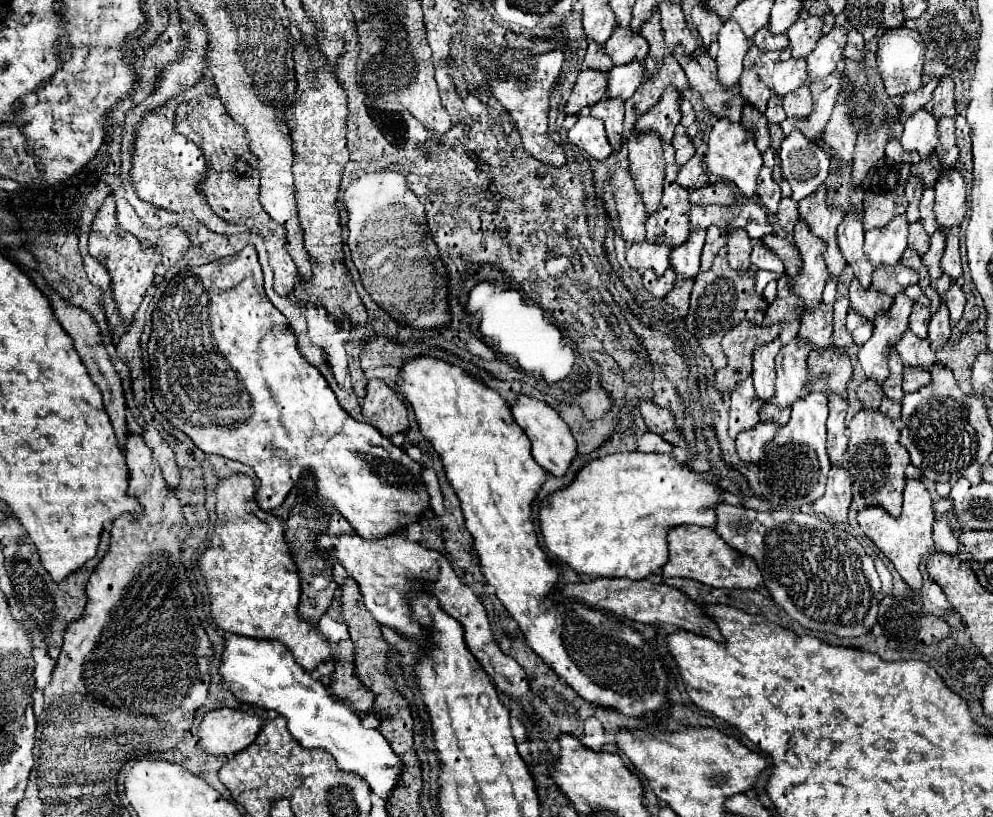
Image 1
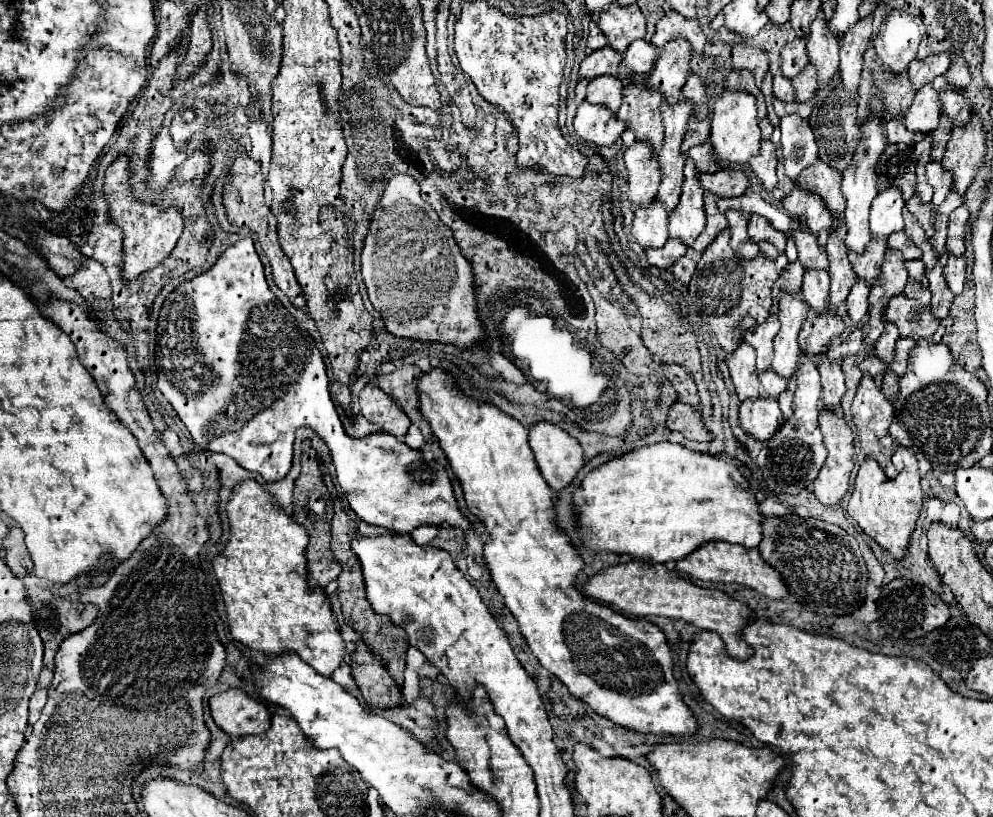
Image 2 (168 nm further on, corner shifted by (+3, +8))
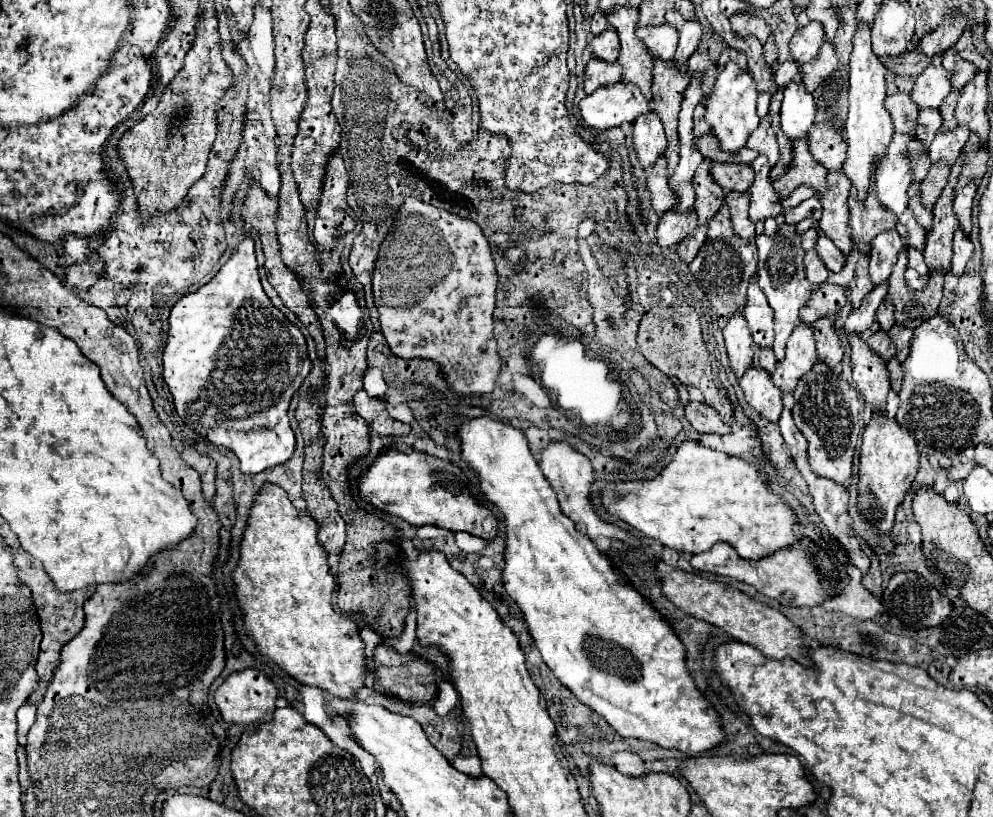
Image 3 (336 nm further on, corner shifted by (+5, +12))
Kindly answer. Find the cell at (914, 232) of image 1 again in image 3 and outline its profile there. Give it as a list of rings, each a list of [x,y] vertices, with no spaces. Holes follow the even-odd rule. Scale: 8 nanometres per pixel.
[[[932,165],[926,179],[920,183],[922,189],[922,203],[926,209],[932,209],[934,203],[938,201],[942,189],[948,183],[948,175],[950,175],[950,167],[948,165]]]

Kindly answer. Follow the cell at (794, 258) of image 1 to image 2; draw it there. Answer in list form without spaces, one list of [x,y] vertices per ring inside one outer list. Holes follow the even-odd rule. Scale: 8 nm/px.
[[[794,231],[794,233],[786,233],[786,237],[794,239],[798,249],[798,261],[802,263],[804,269],[828,269],[828,257],[818,247],[816,237],[812,233]]]

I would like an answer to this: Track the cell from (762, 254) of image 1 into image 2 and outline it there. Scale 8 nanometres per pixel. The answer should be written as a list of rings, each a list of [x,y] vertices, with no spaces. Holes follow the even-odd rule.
[[[752,215],[752,217],[750,217],[748,237],[750,237],[750,241],[754,241],[754,243],[768,241],[768,243],[772,243],[772,245],[778,249],[778,253],[784,253],[786,235],[774,231],[774,229],[770,227],[770,223],[768,223],[764,217],[760,217],[760,215]]]

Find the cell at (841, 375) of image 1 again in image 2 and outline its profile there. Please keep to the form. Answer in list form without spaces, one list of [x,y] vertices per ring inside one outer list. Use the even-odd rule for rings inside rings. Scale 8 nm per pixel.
[[[810,313],[806,323],[802,325],[798,341],[800,341],[800,347],[804,353],[820,355],[820,353],[828,351],[828,347],[832,345],[832,339],[840,337],[842,331],[844,331],[844,323],[838,315]]]

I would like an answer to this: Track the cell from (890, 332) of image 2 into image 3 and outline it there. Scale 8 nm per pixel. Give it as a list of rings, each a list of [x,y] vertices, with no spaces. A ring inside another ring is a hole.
[[[888,295],[884,297],[884,301],[878,307],[878,323],[880,323],[882,331],[888,331],[894,325],[894,305]]]

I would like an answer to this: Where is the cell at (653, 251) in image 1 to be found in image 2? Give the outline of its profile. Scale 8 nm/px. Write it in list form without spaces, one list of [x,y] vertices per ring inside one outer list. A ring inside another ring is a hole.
[[[650,203],[634,213],[632,235],[642,249],[660,249],[668,241],[668,213],[660,203]]]

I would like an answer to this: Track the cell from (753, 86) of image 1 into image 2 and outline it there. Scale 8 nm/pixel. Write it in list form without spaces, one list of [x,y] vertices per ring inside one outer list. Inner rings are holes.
[[[738,43],[732,47],[732,69],[748,69],[756,79],[756,87],[760,87],[764,75],[768,73],[768,55],[760,47],[748,47],[744,43]]]

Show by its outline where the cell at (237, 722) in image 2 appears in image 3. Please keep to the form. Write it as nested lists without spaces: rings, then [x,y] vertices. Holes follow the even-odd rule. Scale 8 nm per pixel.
[[[242,669],[232,673],[218,689],[214,695],[214,701],[224,717],[226,723],[238,723],[238,725],[248,725],[248,723],[262,723],[270,721],[276,709],[276,699],[278,699],[278,687],[272,683],[272,679],[258,671],[258,669]]]

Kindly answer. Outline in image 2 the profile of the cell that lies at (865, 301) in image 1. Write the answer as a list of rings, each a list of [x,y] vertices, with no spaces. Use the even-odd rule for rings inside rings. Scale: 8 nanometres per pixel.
[[[886,239],[872,241],[870,245],[866,245],[866,251],[862,255],[856,255],[850,251],[848,259],[854,267],[856,277],[866,281],[868,285],[874,285],[874,281],[878,281],[878,277],[882,273],[884,253],[886,253]]]

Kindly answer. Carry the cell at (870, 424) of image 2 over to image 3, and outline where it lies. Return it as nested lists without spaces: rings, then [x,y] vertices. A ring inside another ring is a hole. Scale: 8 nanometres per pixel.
[[[850,333],[848,341],[852,347],[852,377],[856,389],[862,391],[868,405],[884,409],[882,405],[886,405],[886,393],[890,389],[886,361],[876,355],[860,335]]]

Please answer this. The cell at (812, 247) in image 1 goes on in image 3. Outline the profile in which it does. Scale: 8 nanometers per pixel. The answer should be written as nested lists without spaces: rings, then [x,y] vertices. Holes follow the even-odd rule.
[[[808,139],[796,141],[792,145],[792,161],[788,165],[788,171],[774,181],[776,193],[786,199],[798,185],[812,185],[818,193],[824,193],[826,189],[826,169],[814,161],[814,157],[808,153]]]

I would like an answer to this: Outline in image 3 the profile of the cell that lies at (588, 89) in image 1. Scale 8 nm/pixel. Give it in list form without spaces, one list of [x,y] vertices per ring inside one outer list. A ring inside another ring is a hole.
[[[606,29],[600,35],[594,35],[594,39],[590,41],[592,45],[592,53],[604,61],[614,63],[618,59],[618,51],[620,51],[620,41],[616,37],[614,29]]]

